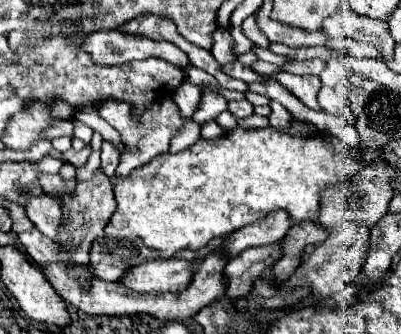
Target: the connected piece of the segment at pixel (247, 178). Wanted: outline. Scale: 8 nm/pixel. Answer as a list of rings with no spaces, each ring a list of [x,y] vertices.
[[[235,127],[223,137],[197,139],[193,147],[179,153],[157,155],[143,167],[131,171],[129,177],[115,177],[115,199],[117,211],[105,225],[105,235],[91,243],[91,271],[101,281],[117,281],[135,265],[151,259],[171,259],[177,251],[189,247],[199,249],[213,237],[233,233],[245,225],[255,223],[275,209],[285,209],[295,223],[303,219],[319,217],[319,193],[327,185],[343,185],[353,175],[371,165],[363,163],[357,153],[345,155],[347,147],[333,135],[309,135],[297,137],[281,133],[277,129],[243,129]]]

